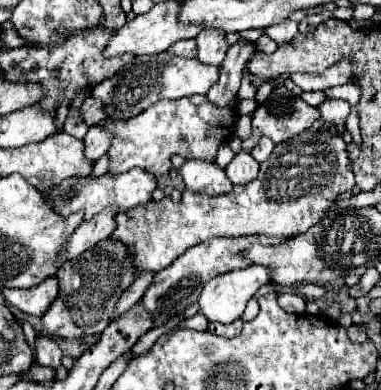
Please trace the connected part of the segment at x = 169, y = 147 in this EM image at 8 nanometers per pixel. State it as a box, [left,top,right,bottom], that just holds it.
[100,96,236,178]

